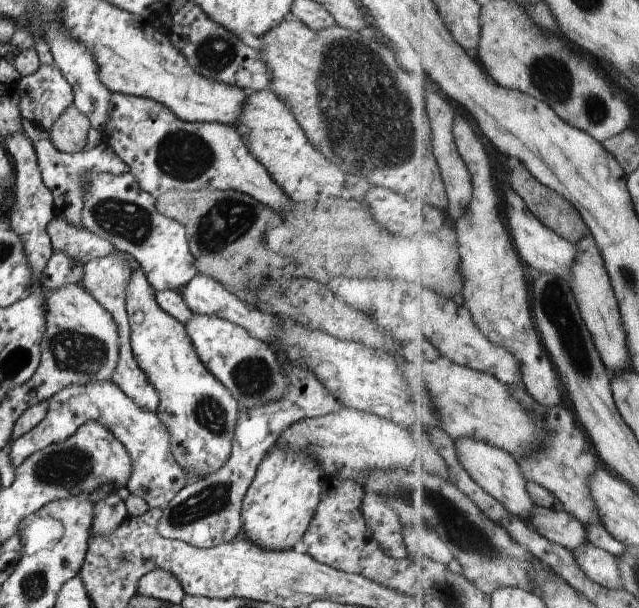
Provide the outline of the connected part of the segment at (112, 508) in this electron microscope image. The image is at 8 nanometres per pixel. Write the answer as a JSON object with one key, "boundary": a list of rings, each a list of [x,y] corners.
{"boundary":[[[113,491],[94,505],[94,517],[91,525],[91,537],[108,538],[127,517],[127,509],[121,497]]]}

